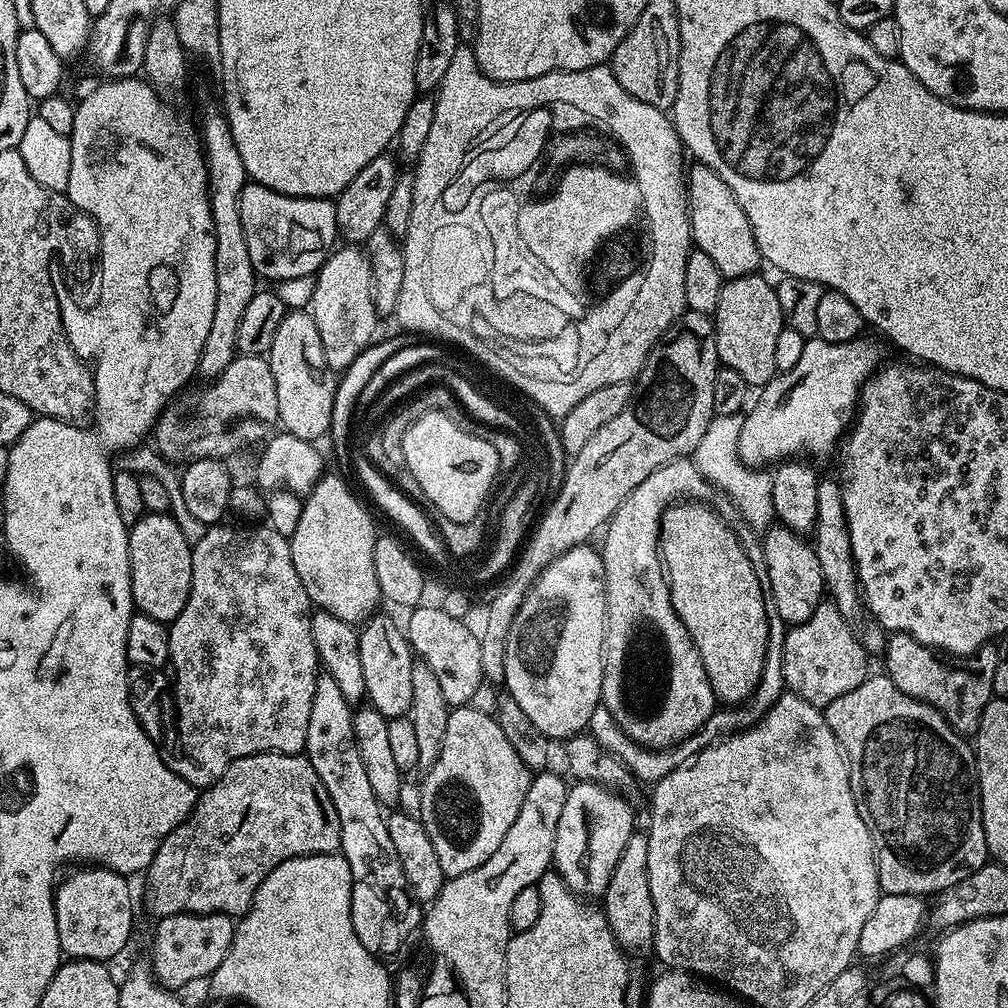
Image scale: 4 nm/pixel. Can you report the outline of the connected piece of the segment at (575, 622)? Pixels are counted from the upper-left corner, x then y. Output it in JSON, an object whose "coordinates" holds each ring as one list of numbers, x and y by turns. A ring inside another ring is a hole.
{"coordinates":[[591,543,574,546,570,550,566,550,566,554,562,554,554,562,550,562,550,566,546,566,546,570,542,570,542,574,534,582,532,591,524,599,518,614,514,618,514,626,510,626,510,638,506,638,506,666,504,667,503,687,506,689,507,695,512,696,514,702,518,702,518,706,522,706,522,711,530,718,530,722,534,722,536,729,552,742,556,742,556,740,557,742,563,742,570,736,581,735,588,727,590,714,594,714,594,710,601,707,602,704,600,699,602,694,602,674,604,673,602,650,604,649,604,631,608,625,608,615,606,614,604,563,599,551,592,547]]}

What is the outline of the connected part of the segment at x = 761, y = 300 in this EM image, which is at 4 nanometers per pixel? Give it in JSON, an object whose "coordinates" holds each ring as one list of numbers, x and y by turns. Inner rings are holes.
{"coordinates":[[760,275,725,279,714,313,716,349,721,365,740,374,749,386,763,386,777,375,774,350,778,346,778,334,785,328,773,281]]}

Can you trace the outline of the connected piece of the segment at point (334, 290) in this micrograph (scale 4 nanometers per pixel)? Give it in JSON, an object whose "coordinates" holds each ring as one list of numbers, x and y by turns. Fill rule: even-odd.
{"coordinates":[[340,246,315,273,310,311,322,337,322,350,333,372,341,374,373,343,378,317,372,297,372,271,367,255,356,246]]}

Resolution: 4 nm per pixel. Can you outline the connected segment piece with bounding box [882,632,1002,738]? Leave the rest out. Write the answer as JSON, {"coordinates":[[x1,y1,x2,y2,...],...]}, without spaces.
{"coordinates":[[893,632,887,637,882,659,888,667,885,668,886,675,892,679,894,686,898,686,898,690,938,710,952,729,968,738,978,730,982,710,986,710,994,698,994,670,998,670,998,662,1002,658,1001,653,996,653,996,647,995,643,983,644,975,656,967,657,968,668,955,668,947,664,952,662,941,658,926,645,919,644,910,634]]}

